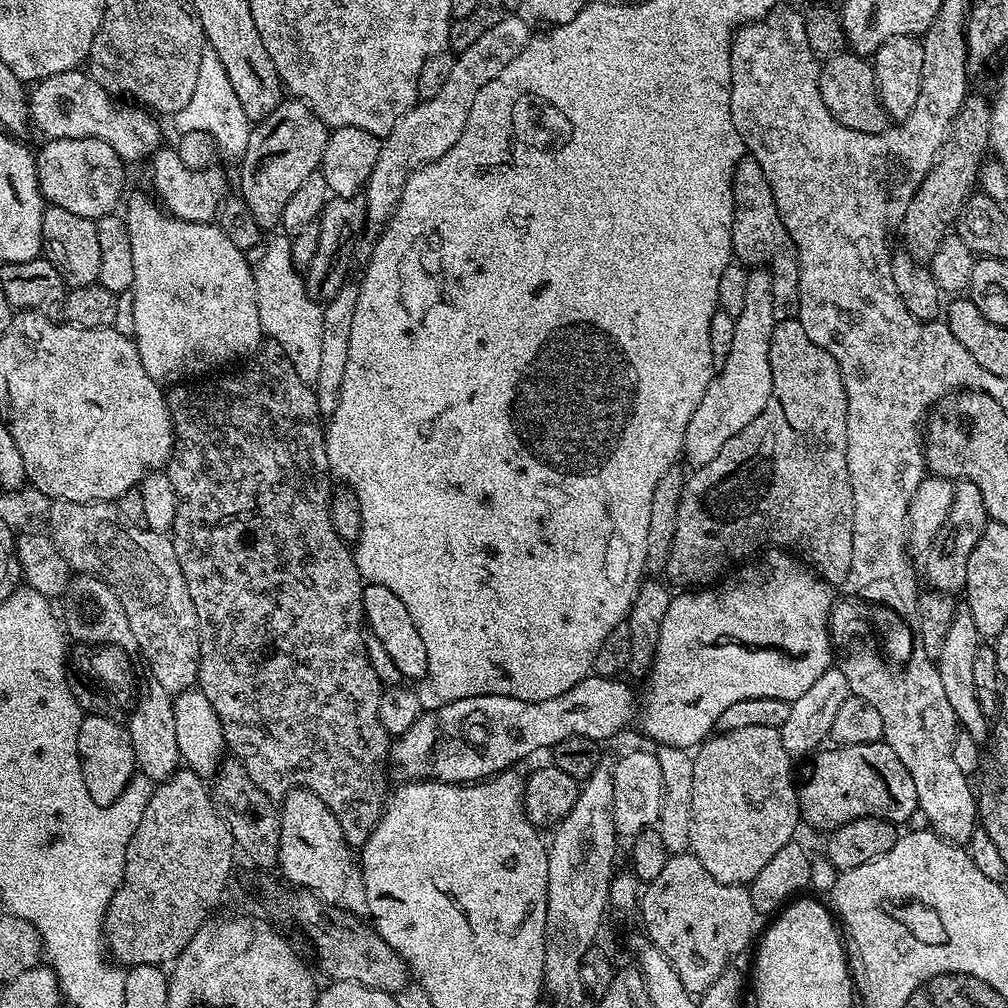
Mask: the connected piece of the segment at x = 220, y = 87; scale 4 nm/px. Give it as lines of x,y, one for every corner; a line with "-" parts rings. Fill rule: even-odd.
213,54
204,56
202,66
198,68
197,85
194,86
193,95
182,110
173,113
172,120
177,133
205,132
215,141
223,155
225,153
233,158
244,155
253,130
252,121
246,118
246,112
234,93
226,70

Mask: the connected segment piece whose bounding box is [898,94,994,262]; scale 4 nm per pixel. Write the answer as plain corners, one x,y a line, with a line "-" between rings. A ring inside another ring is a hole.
969,95
964,105
952,120
952,127
936,157
936,164
922,178
922,186
910,198
898,227
904,235
903,251
910,253
915,260
927,262
932,259
934,250
938,250
938,242
949,235
956,223
956,215
962,206
973,195
974,185
978,180
980,165
990,148
990,133
994,123
994,112
980,96
-
993,116
993,117
992,117
-
973,184
973,188
972,188

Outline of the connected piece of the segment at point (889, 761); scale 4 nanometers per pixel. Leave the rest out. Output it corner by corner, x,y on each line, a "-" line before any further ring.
870,742
831,747
811,757
812,773
805,784
799,785
800,814
805,825
831,830
854,818
867,816
893,822
908,821
918,807
918,790
914,790
910,770
902,766
902,758
898,758
888,744

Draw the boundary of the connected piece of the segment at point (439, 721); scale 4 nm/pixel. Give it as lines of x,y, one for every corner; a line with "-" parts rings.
589,674
585,680
578,682
574,686
570,686
570,690
566,690
566,694
558,694
558,698
546,698
545,700
519,700
518,698
510,698
509,696
475,696
474,698
462,698
461,700
450,700
441,703
441,708
436,708
433,712
428,710
421,711
420,717
414,722
414,726
410,726
408,730
401,736
395,737
390,744
390,764
393,764
398,771
404,775
405,781
409,780
441,780
447,784
470,784
479,782
485,778
497,776
500,772
506,772
517,767
519,760
524,760
527,756
532,756
535,752
550,750
558,742
562,742
566,738
574,738
581,736
582,738
590,738
597,742
605,742
610,736
616,736
632,719
636,716
636,696
624,684
619,684
620,680
616,678
605,678
595,674

